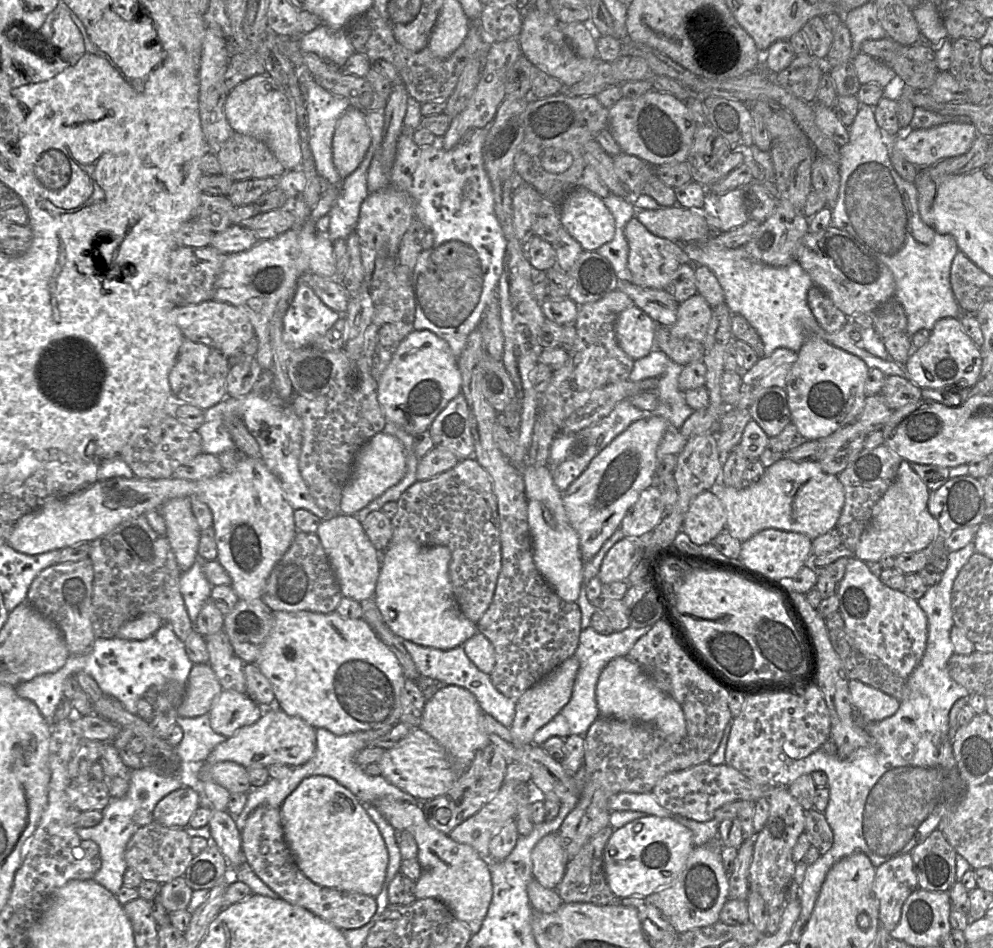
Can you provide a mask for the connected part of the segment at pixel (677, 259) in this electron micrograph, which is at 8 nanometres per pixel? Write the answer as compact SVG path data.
M635 216L626 223L624 235L629 246L627 266L633 284L664 290L680 264L690 262L680 243L652 234Z

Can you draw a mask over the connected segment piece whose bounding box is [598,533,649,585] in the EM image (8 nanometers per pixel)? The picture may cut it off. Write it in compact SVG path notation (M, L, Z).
M649 533L639 537L624 537L603 559L598 577L603 585L625 581L634 566L642 559L649 540Z

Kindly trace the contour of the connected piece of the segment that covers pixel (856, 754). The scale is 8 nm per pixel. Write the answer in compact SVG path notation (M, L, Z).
M973 542L960 550L949 552L948 566L942 573L940 582L928 587L924 596L917 600L927 617L925 652L906 679L907 686L898 711L880 722L867 723L865 730L875 739L877 747L858 748L845 759L839 759L836 755L829 755L818 749L807 757L786 765L772 778L773 784L783 787L788 787L803 774L811 774L818 770L825 772L828 778L829 802L823 814L833 832L833 845L826 854L820 854L814 863L807 866L798 893L801 903L800 919L804 921L809 920L824 880L834 864L855 852L862 852L877 868L895 857L910 853L937 830L941 819L958 805L961 789L964 794L965 783L954 759L953 740L949 738L949 712L956 700L968 697L970 692L950 677L947 662L955 653L950 639L950 632L954 626L951 591L959 571L974 552L976 551Z

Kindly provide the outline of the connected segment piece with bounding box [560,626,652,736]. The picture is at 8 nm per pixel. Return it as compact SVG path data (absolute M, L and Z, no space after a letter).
M651 626L638 629L628 627L610 635L599 634L592 627L581 630L579 644L574 654L579 661L579 670L571 699L560 712L568 721L571 735L584 736L589 727L600 716L596 701L596 686L602 670L612 659L627 656L637 640L647 634L651 628Z

